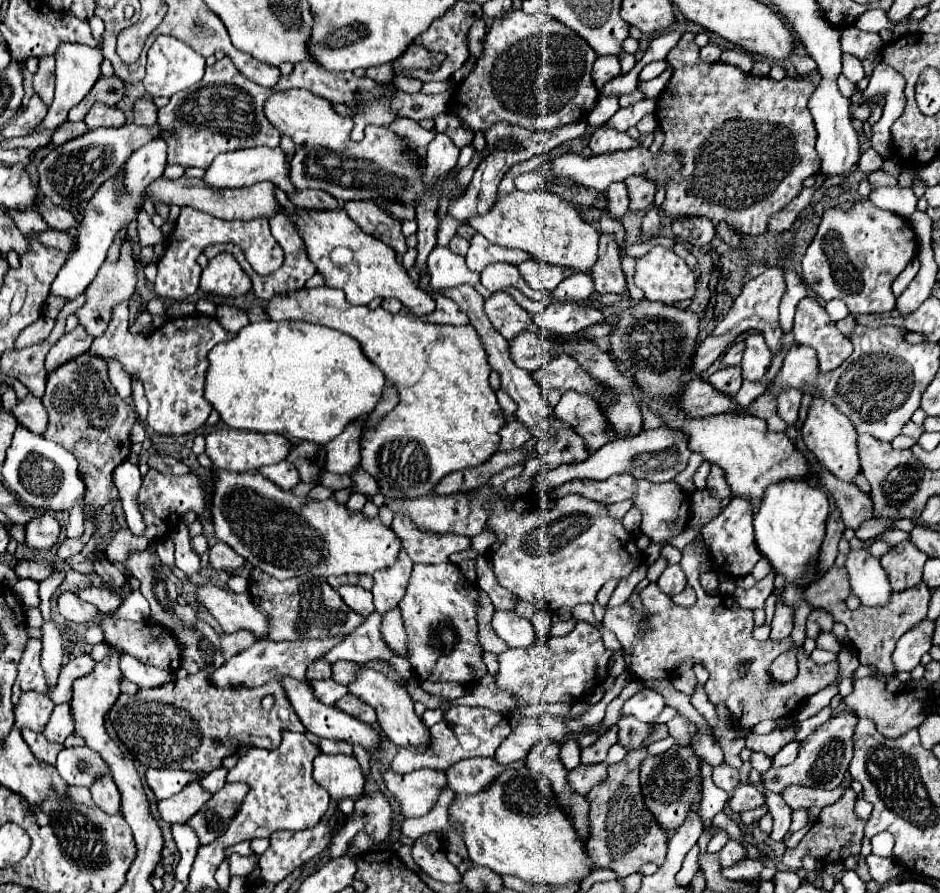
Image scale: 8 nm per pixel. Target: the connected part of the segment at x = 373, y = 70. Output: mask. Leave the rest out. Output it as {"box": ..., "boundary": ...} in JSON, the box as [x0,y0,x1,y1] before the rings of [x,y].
{"box":[365,63,395,83],"boundary":[[[385,63],[385,65],[377,65],[377,67],[369,67],[365,69],[365,77],[377,81],[377,83],[391,83],[395,73],[393,73],[393,65]]]}

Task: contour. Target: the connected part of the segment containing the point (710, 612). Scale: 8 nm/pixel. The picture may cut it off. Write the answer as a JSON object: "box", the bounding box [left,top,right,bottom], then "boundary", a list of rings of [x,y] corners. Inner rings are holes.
{"box":[603,537,839,731],"boundary":[[[699,537],[695,541],[691,541],[689,545],[685,545],[683,549],[683,559],[681,559],[681,569],[687,575],[687,583],[695,589],[697,595],[697,603],[693,607],[679,607],[675,605],[665,593],[661,593],[661,589],[655,583],[649,583],[643,591],[637,593],[637,597],[641,599],[641,609],[635,609],[631,601],[619,605],[619,607],[607,607],[605,619],[603,619],[603,627],[611,629],[617,639],[623,645],[623,655],[625,655],[625,669],[629,675],[633,675],[635,679],[669,679],[671,671],[685,659],[695,659],[701,661],[707,671],[709,671],[709,699],[713,705],[723,703],[729,709],[729,715],[733,717],[735,725],[751,731],[753,725],[761,723],[763,719],[781,719],[785,715],[791,715],[793,711],[797,711],[799,703],[803,705],[805,699],[809,699],[811,695],[815,695],[817,691],[835,685],[839,681],[839,663],[827,663],[827,665],[817,665],[809,655],[805,655],[805,649],[799,647],[797,649],[797,661],[799,661],[799,679],[793,679],[789,683],[783,685],[773,685],[769,683],[769,675],[767,675],[767,667],[769,663],[773,663],[773,659],[785,651],[795,649],[791,637],[785,637],[783,641],[763,641],[757,643],[751,637],[753,631],[753,613],[749,609],[743,609],[731,595],[709,595],[703,591],[703,587],[699,585],[699,567],[701,563],[709,561],[709,547],[707,543]],[[665,615],[675,615],[675,621],[669,621],[665,625]]]}

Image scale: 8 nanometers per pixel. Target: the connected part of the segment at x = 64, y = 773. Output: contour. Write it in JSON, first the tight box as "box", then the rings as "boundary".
{"box":[57,747,105,787],"boundary":[[[69,747],[57,757],[57,771],[69,785],[89,787],[97,775],[105,773],[105,761],[89,747]]]}

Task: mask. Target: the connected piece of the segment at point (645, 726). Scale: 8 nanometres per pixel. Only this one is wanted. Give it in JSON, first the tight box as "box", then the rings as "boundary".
{"box":[617,715,653,751],"boundary":[[[633,715],[621,717],[617,725],[619,725],[619,743],[621,743],[623,747],[627,747],[629,751],[641,749],[645,737],[649,735],[649,729],[653,727],[653,725],[649,725],[649,723],[643,723],[643,721],[635,719]]]}

